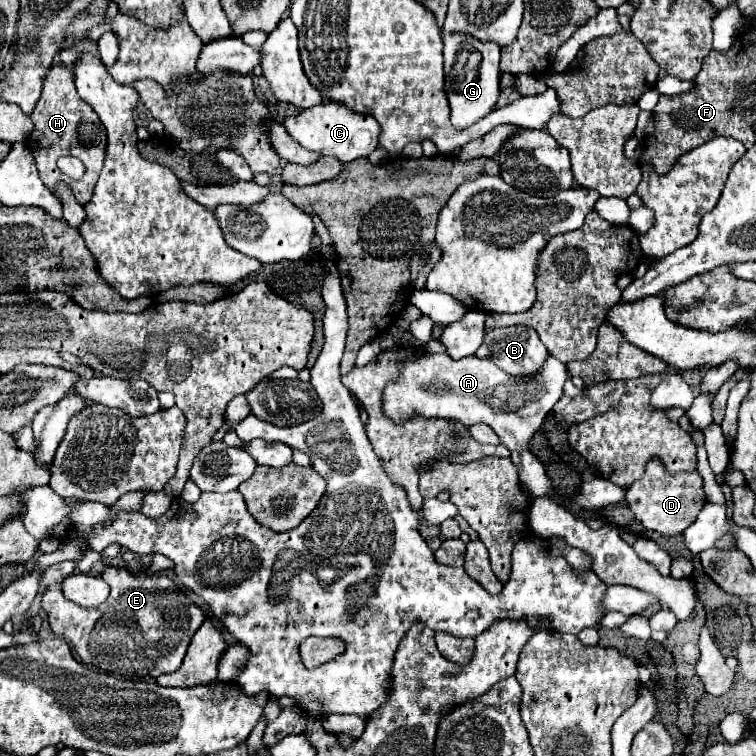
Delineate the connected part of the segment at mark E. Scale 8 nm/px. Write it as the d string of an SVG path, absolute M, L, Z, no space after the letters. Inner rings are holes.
M104 564L102 578L110 584L110 596L98 608L72 604L60 584L44 590L42 606L50 616L52 632L70 640L82 662L110 674L158 678L160 674L178 670L190 638L206 614L192 604L170 578L136 576L118 564ZM138 626L142 632L138 632Z

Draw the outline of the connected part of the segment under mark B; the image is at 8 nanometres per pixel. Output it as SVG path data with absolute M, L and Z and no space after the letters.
M512 326L488 330L476 356L492 358L492 362L510 376L534 376L540 374L550 354L536 330Z

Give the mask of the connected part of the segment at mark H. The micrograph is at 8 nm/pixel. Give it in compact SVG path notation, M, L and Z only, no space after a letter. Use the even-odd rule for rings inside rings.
M56 64L48 72L48 78L44 80L42 96L36 102L30 118L34 122L34 130L28 136L28 146L32 148L32 154L34 154L34 160L36 160L42 182L52 190L56 186L56 182L64 180L74 190L76 200L80 204L86 204L88 198L92 196L94 184L96 184L98 174L100 174L100 170L104 166L106 130L104 130L100 118L96 116L96 112L84 100L80 100L80 96L76 94L74 74L72 74L70 68L66 68L62 64ZM60 156L76 156L76 158L80 158L84 162L84 166L86 166L86 174L80 180L66 178L56 166L56 160Z

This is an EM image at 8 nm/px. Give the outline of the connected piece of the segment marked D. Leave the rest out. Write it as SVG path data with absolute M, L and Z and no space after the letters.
M650 464L646 474L626 490L626 502L634 512L634 518L638 518L644 524L644 528L666 536L676 536L682 534L696 520L698 512L706 502L706 496L698 472L670 476L664 474L664 470L658 464Z

